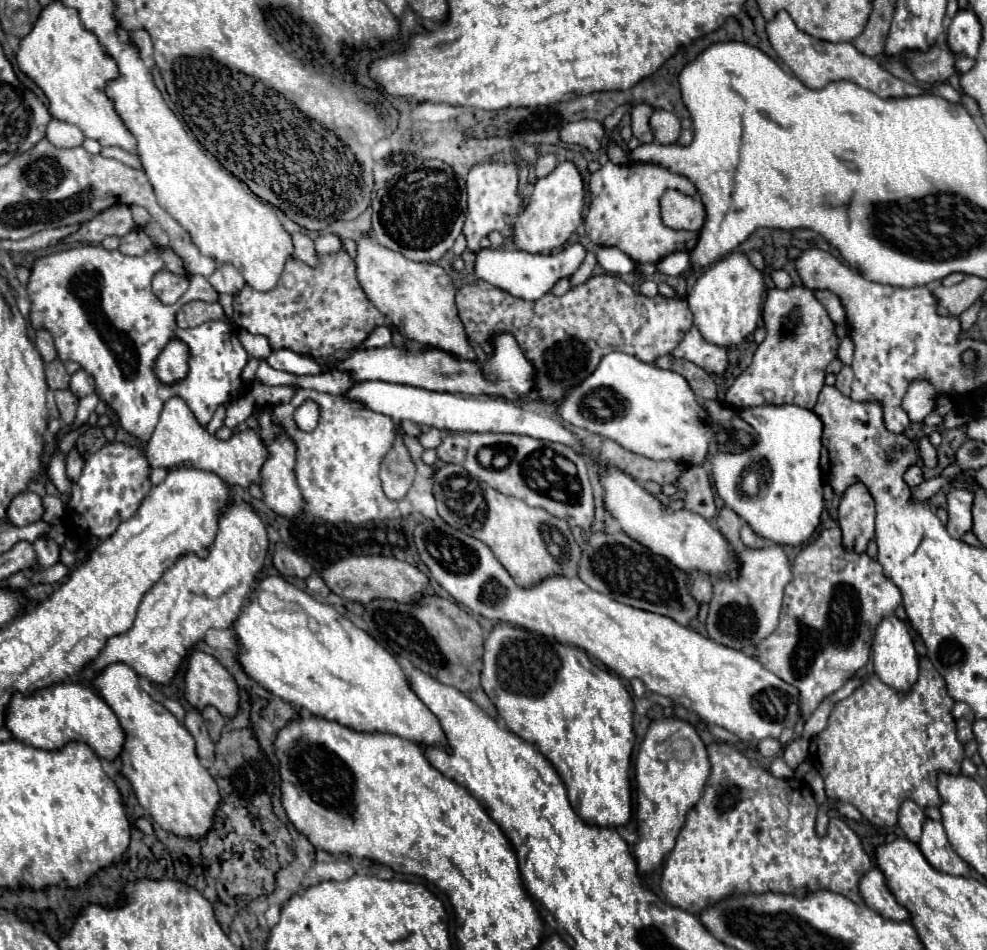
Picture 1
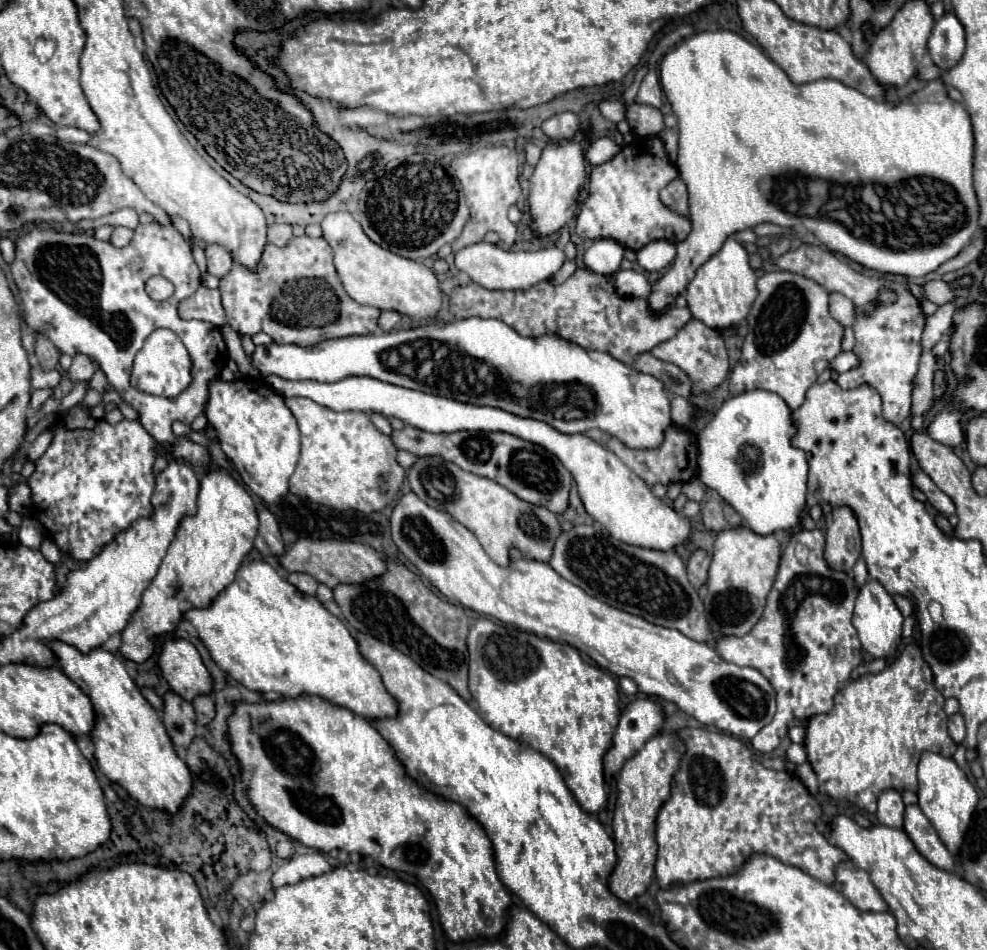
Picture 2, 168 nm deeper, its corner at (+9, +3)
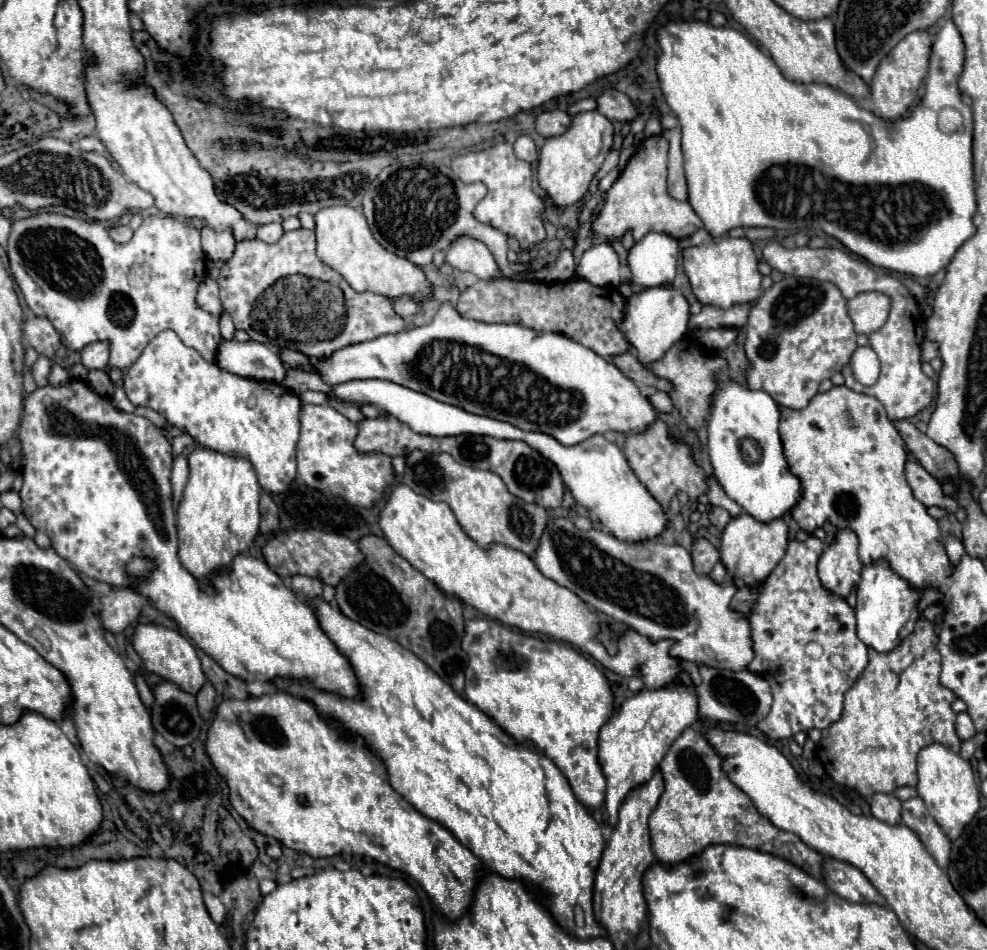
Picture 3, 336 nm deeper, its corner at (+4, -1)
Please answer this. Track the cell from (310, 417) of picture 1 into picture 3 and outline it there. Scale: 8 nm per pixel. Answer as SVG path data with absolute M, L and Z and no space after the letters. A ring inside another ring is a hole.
M164 330L144 348L142 356L126 372L124 390L128 394L128 400L134 406L154 408L172 426L178 426L184 432L188 432L202 446L222 454L248 458L248 462L252 464L258 476L258 484L262 486L262 490L270 494L282 494L292 484L296 476L296 444L300 434L298 414L302 402L296 394L288 392L284 386L274 382L248 380L230 374L218 368L216 364L208 364L194 348L184 346L184 342L172 330Z

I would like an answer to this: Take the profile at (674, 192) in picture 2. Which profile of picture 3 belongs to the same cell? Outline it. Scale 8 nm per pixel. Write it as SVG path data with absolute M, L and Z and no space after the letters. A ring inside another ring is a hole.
M680 128L664 130L662 136L670 142L670 152L668 152L668 194L674 200L686 202L688 192L686 192L686 178L684 178L684 166L682 166L682 150L680 150Z

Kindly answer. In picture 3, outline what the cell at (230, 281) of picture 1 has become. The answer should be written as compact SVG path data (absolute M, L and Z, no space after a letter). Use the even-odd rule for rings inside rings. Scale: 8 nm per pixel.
M202 226L200 234L202 234L202 250L212 262L224 264L232 258L234 246L236 246L236 240L232 238L232 234L228 234L228 232L216 234L208 226Z

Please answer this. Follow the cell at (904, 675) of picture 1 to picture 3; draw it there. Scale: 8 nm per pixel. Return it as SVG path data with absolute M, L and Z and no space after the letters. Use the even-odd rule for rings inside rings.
M884 560L866 566L862 572L862 580L858 584L858 602L856 602L856 618L858 618L858 638L872 646L876 652L890 652L908 634L916 624L920 612L916 608L920 594L908 586L906 580L896 576Z

